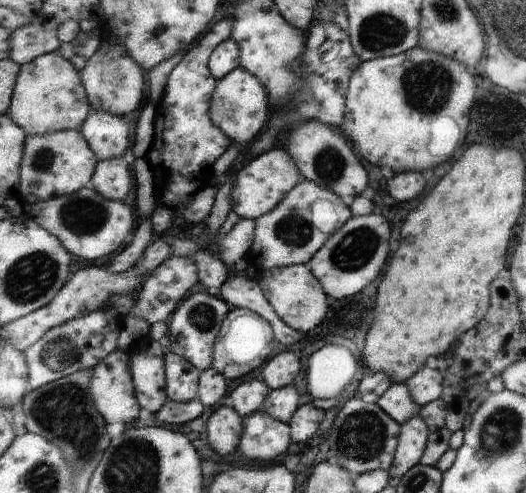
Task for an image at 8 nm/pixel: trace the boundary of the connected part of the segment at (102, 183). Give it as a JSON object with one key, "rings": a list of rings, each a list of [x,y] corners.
{"rings":[[[117,157],[109,161],[101,161],[97,165],[97,173],[93,175],[91,187],[95,187],[103,197],[111,201],[123,201],[131,193],[131,165]]]}

